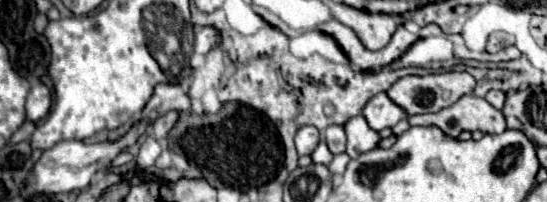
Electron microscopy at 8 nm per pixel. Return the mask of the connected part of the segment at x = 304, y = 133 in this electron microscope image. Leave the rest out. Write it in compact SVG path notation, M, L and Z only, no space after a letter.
M302 126L298 132L296 132L296 150L300 156L304 154L312 154L314 148L318 146L322 134L314 128L314 126Z

